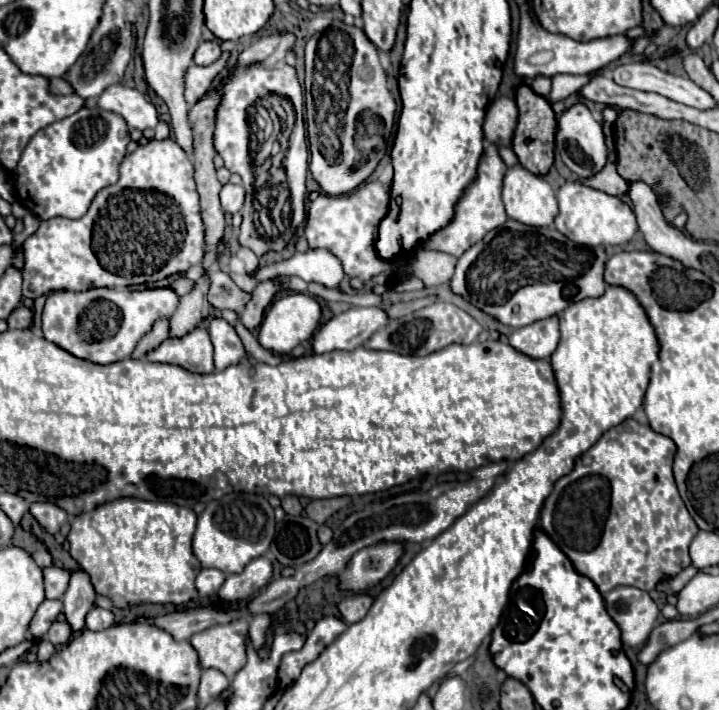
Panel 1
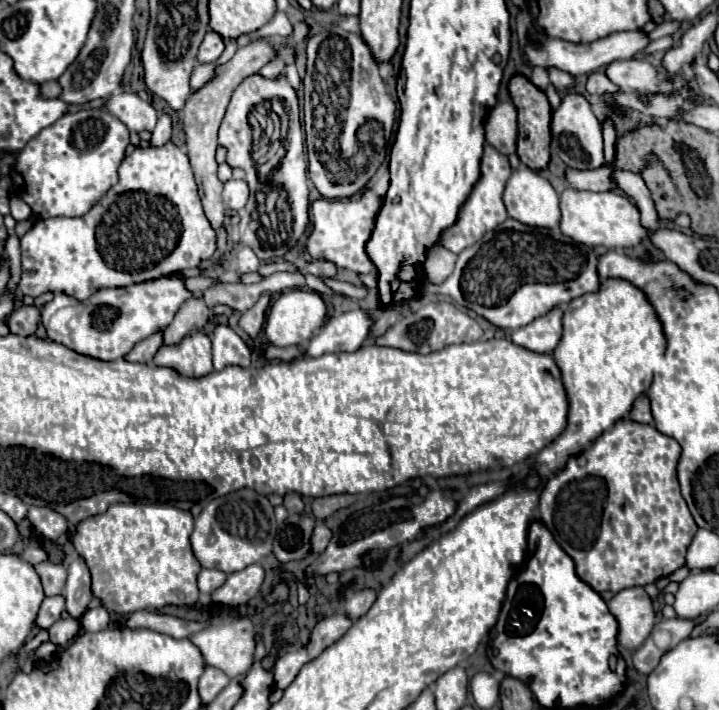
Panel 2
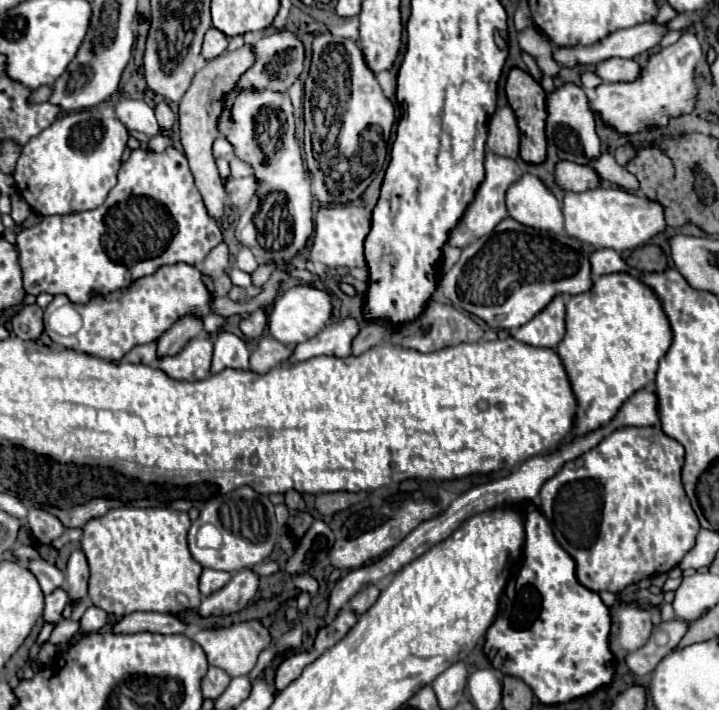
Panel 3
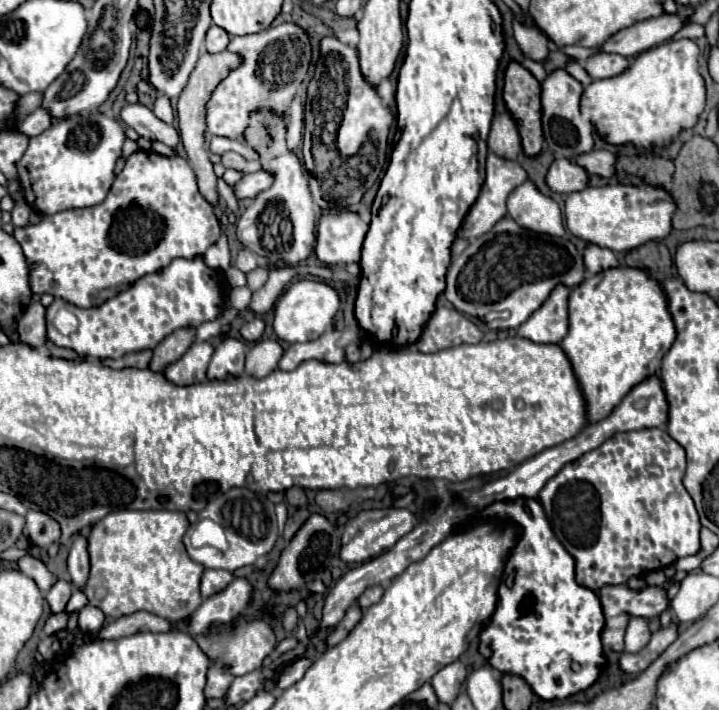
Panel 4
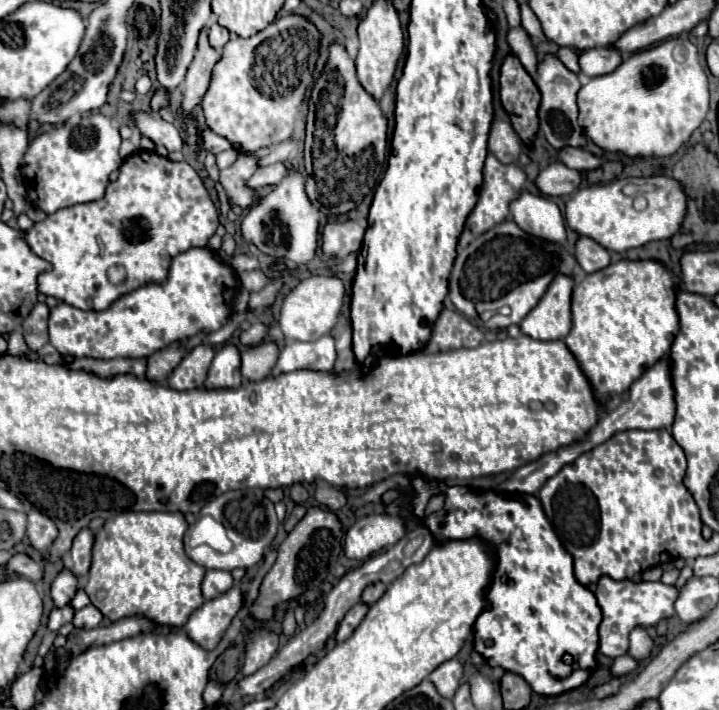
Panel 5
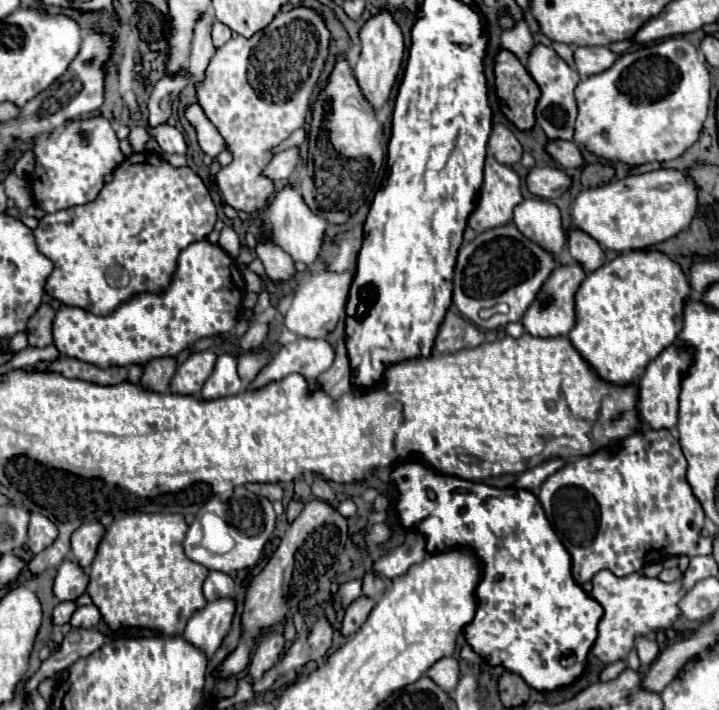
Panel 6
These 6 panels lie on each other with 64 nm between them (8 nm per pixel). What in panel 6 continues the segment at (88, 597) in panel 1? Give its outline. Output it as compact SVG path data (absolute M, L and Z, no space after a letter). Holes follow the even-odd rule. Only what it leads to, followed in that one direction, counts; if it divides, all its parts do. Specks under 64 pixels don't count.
M98 520L82 524L72 534L72 554L82 568L88 568L92 564L100 538L104 538L104 526Z

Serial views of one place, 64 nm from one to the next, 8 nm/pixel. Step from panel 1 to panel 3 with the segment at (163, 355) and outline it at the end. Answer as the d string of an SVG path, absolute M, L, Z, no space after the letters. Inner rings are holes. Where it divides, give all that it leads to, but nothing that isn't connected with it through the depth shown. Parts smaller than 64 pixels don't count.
M194 338L188 346L168 358L158 360L158 368L164 370L174 380L204 380L210 374L212 360L212 342L208 338Z

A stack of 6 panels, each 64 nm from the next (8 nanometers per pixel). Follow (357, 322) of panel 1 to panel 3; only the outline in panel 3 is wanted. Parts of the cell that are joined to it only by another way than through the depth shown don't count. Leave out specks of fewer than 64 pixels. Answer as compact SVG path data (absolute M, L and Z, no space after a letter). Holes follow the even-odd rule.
M352 318L340 320L338 324L326 326L316 338L310 338L308 342L302 342L294 348L292 356L288 358L288 364L302 362L314 356L338 356L348 358L350 356L350 344L354 336L358 334L358 324Z

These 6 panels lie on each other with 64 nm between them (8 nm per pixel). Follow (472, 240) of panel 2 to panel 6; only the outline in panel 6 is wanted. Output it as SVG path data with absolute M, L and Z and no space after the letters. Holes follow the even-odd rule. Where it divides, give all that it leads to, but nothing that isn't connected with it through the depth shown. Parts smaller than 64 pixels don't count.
M488 156L484 166L484 184L480 200L468 220L468 226L476 232L504 226L512 222L512 210L522 200L524 198L520 192L518 174L504 164L498 164L494 156Z

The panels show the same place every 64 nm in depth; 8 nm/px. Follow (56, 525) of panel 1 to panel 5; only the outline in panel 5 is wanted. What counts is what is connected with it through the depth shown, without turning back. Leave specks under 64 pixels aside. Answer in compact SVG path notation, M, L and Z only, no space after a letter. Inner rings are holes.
M33 508L28 512L28 530L26 530L26 536L28 536L30 544L36 550L44 552L54 542L54 538L58 536L58 530L56 530L54 522L48 516L44 516L42 512L38 512L38 510L34 510Z

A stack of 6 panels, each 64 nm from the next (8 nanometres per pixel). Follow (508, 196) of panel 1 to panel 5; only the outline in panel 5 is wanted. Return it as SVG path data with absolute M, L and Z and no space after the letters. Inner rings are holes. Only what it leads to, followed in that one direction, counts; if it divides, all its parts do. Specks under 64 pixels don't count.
M522 192L520 198L510 204L510 212L512 212L512 220L526 234L544 238L548 242L556 242L560 246L566 242L562 212L550 198Z

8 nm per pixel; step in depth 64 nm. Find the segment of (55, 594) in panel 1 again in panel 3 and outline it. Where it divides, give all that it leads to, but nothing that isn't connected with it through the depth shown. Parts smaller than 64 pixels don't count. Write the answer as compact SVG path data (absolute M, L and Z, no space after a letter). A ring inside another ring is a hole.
M32 558L24 566L36 576L36 580L38 580L44 594L50 594L52 590L56 590L64 584L64 574L54 564L48 564L42 558Z

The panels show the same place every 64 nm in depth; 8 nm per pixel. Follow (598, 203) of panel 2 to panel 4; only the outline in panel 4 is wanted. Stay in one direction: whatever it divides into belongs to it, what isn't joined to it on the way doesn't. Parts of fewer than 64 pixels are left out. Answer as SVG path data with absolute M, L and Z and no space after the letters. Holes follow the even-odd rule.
M608 184L598 188L584 188L572 192L564 204L566 228L592 244L610 248L614 252L624 252L638 248L650 240L666 238L672 232L672 216L676 212L676 202L670 192L662 186L652 184Z

